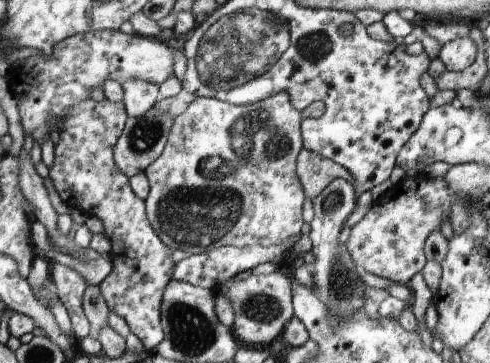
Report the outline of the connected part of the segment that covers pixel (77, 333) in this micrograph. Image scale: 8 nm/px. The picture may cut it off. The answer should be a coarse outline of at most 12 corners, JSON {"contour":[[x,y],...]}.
{"contour":[[50,261],[50,279],[68,311],[72,336],[90,332],[82,309],[88,284],[76,269]]}

